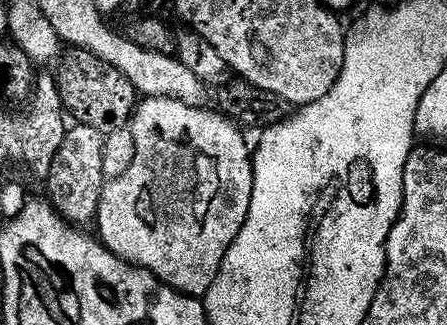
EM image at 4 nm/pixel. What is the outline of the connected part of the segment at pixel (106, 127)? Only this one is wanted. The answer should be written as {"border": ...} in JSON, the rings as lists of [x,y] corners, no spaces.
{"border":[[[83,48],[64,51],[58,64],[57,79],[63,107],[78,123],[93,126],[93,130],[104,134],[130,125],[137,107],[137,93],[133,82],[129,82],[117,66],[109,66],[109,62]]]}

